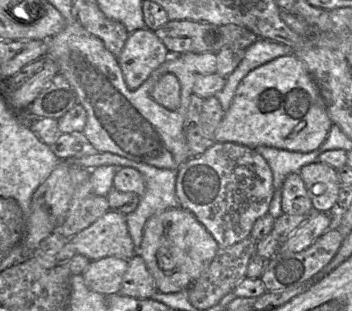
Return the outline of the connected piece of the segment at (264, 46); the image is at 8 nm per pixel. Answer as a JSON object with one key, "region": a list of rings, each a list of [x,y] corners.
{"region":[[[259,38],[246,49],[245,56],[237,68],[226,77],[224,88],[215,97],[226,112],[241,80],[255,68],[278,57],[291,54],[291,47],[269,39]]]}

